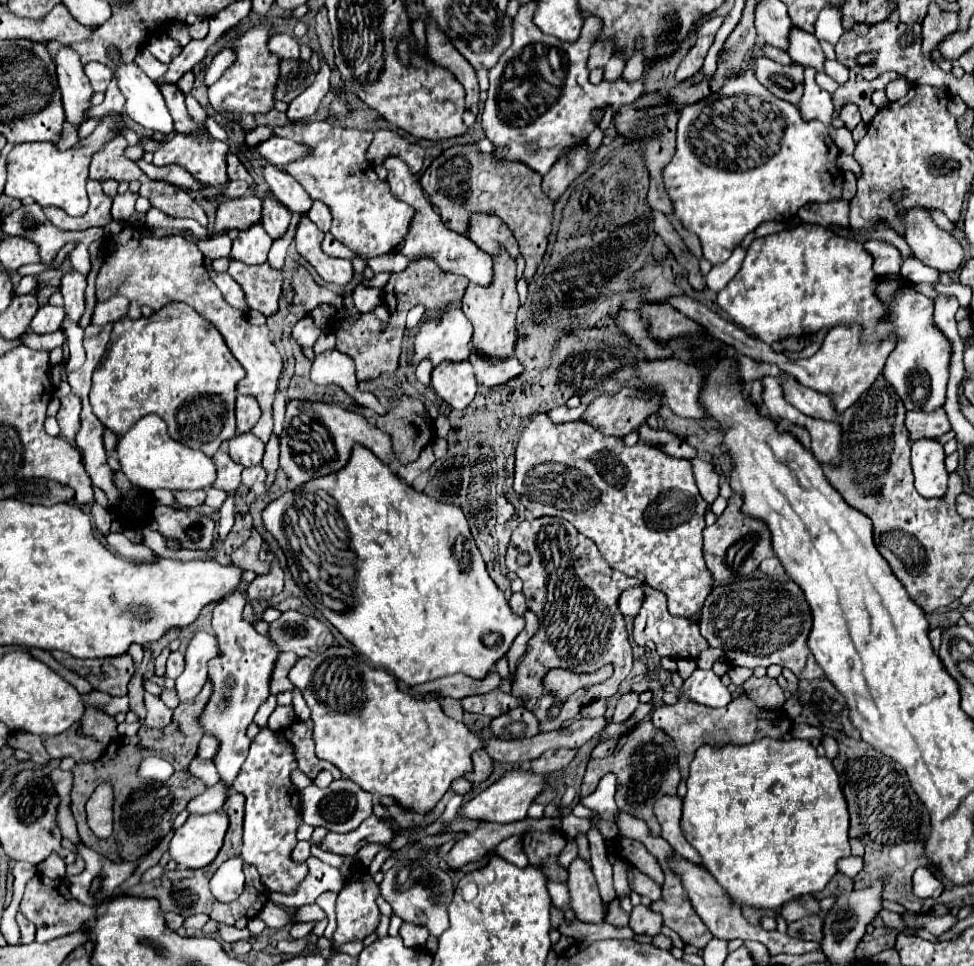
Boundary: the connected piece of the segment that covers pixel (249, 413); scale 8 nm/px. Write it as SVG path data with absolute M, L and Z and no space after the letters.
M238 394L236 398L236 432L248 432L254 428L254 424L260 420L260 406L254 400L254 396Z

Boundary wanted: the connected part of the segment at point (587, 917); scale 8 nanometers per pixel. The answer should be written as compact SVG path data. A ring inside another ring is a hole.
M574 860L568 868L568 890L570 890L570 908L580 922L602 922L604 910L598 894L598 884L592 876L592 868L584 860Z

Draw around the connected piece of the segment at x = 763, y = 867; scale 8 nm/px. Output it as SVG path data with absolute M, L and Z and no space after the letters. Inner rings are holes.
M756 740L748 746L724 746L720 750L712 746L702 746L692 764L690 764L690 778L688 778L688 794L684 798L684 810L682 810L682 832L686 840L698 850L698 854L704 860L706 870L716 878L716 882L730 894L730 898L736 904L750 904L760 906L768 910L778 910L784 902L802 896L824 890L828 880L838 872L836 862L840 858L850 856L850 842L848 842L848 808L846 798L840 788L840 778L836 776L836 770L828 758L820 758L814 750L814 746L806 740Z

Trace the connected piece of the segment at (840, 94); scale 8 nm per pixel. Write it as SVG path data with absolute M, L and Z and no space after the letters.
M886 72L882 76L878 76L876 80L848 80L846 84L842 84L834 94L832 94L832 100L834 100L834 106L838 108L838 104L850 100L852 104L856 104L862 112L862 120L868 124L872 120L872 116L878 112L878 108L872 104L870 96L872 92L876 90L884 90L888 82L892 82L894 78L898 78L898 74L894 72Z

